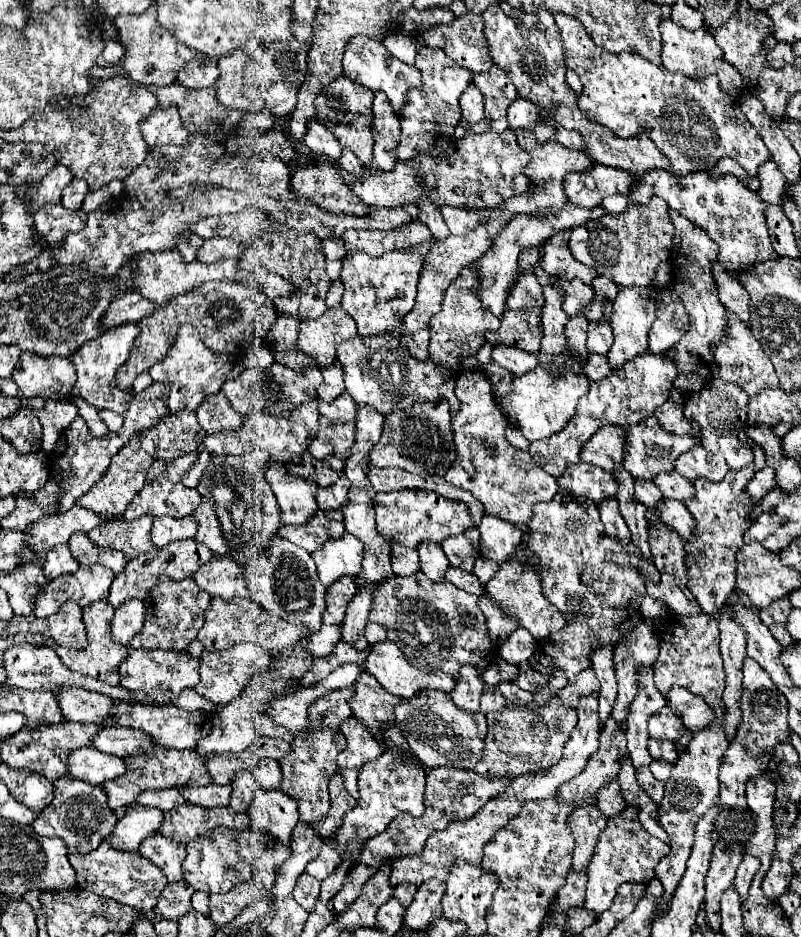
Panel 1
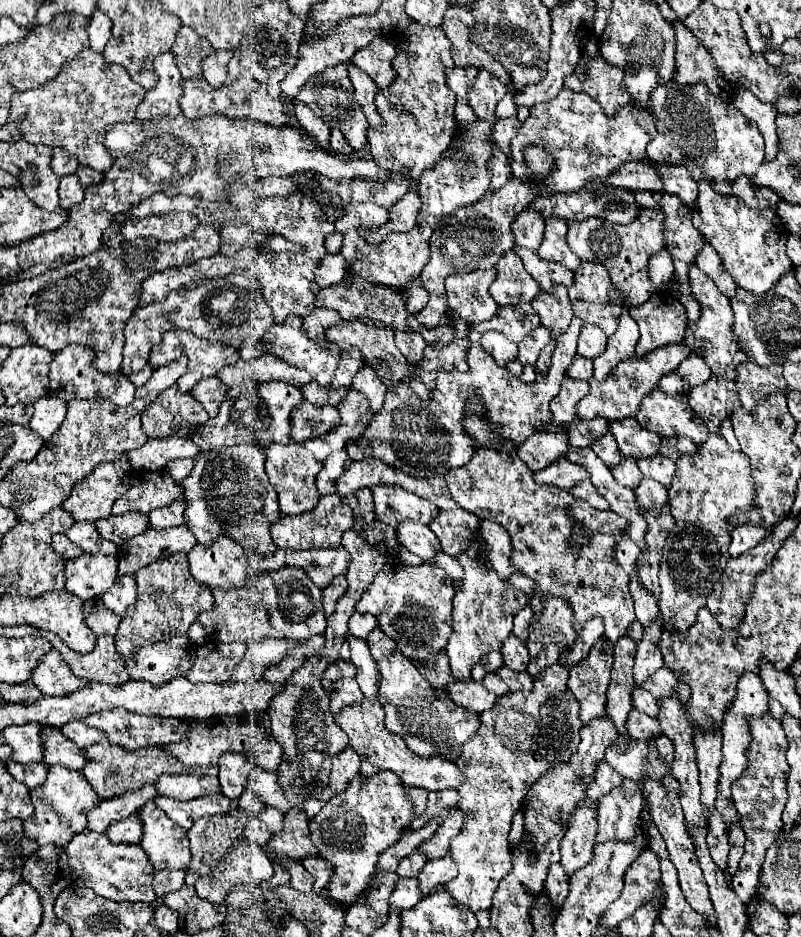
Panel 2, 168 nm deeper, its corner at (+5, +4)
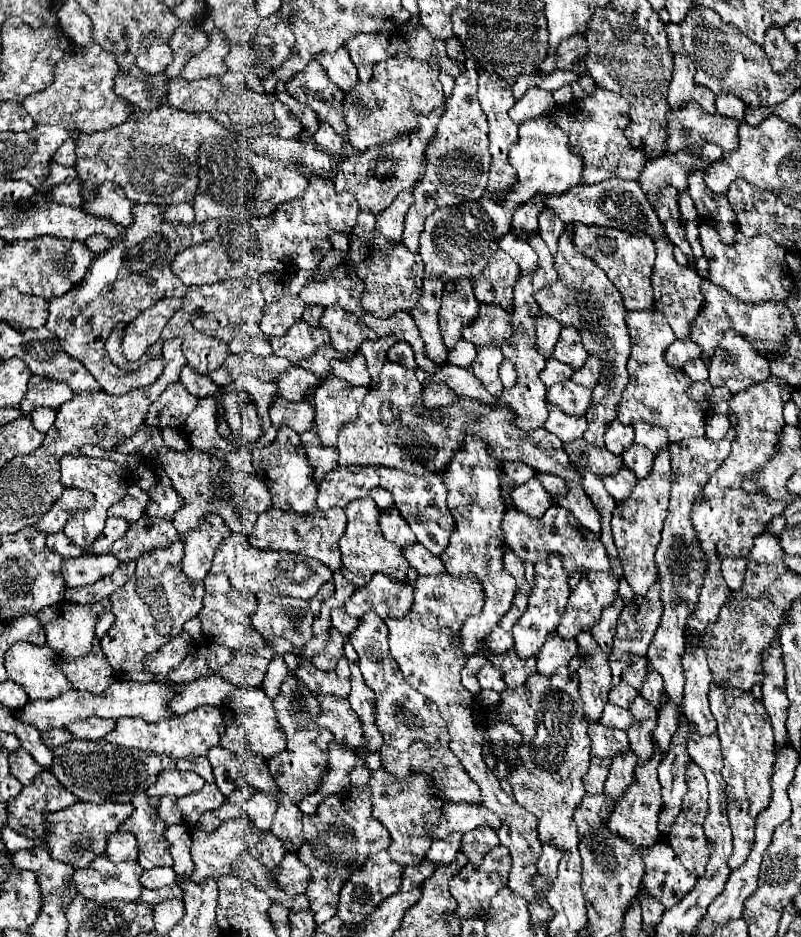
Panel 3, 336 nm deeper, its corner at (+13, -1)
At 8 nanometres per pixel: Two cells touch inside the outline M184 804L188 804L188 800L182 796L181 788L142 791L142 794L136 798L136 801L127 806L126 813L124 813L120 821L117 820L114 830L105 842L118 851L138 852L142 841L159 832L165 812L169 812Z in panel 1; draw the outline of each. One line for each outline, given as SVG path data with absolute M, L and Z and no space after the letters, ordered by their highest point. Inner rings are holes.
M166 788L142 791L142 794L136 798L134 803L169 812L172 809L178 808L179 805L188 804L188 800L182 796L181 788Z
M130 804L105 842L118 851L138 852L142 841L159 832L163 817L165 812L160 809Z

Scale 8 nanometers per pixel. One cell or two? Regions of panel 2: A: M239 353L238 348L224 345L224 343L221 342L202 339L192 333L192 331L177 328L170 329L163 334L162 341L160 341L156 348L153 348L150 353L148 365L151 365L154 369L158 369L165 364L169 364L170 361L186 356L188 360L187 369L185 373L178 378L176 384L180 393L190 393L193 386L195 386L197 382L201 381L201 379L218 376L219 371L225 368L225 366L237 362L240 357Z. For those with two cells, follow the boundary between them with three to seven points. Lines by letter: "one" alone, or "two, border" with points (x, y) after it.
A: one

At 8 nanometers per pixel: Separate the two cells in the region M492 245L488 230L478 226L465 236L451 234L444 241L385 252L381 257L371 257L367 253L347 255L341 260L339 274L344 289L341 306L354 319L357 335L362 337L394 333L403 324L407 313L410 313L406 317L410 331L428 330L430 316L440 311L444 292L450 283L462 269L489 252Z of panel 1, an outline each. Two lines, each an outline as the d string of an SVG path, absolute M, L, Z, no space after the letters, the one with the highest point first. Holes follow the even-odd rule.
M478 226L476 230L470 230L465 236L451 234L444 241L434 241L431 244L430 252L425 255L425 260L423 260L414 308L411 309L410 315L406 317L406 325L410 327L410 331L428 330L430 316L434 316L435 313L440 311L444 292L446 292L450 283L460 275L462 269L474 264L474 261L479 260L489 252L492 245L493 240L485 226Z
M431 244L414 246L407 250L385 252L381 257L354 253L341 260L339 280L344 289L341 306L357 324L357 335L369 337L394 333L403 324L404 316L414 308L423 260L430 248Z

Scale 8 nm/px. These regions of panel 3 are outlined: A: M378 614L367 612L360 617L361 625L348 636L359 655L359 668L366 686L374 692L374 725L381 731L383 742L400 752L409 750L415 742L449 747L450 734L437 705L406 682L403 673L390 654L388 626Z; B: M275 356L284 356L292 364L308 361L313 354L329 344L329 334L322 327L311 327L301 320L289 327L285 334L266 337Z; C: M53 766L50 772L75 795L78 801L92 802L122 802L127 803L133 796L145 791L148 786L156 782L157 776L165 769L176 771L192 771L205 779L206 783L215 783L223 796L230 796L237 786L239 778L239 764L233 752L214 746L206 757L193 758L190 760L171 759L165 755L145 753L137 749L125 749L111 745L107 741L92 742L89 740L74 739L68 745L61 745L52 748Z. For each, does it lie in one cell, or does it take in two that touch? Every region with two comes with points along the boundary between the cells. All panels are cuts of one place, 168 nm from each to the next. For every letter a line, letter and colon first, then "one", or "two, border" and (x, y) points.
A: one
B: one
C: two, border (206, 757), (211, 767), (214, 782)

